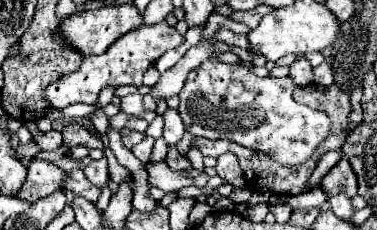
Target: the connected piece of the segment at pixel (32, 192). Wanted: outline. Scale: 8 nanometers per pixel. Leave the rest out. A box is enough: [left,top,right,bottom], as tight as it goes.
[18,159,68,201]

